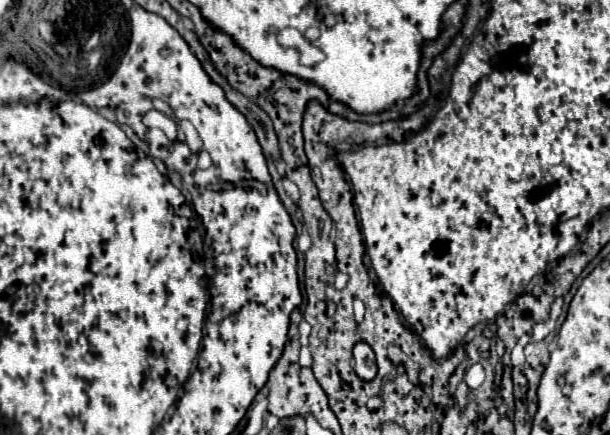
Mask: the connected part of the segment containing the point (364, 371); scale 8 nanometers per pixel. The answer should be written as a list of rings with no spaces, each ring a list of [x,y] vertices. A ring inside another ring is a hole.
[[[357,342],[353,348],[353,358],[355,358],[355,372],[361,380],[369,382],[377,376],[377,364],[375,364],[375,354],[365,342]]]

